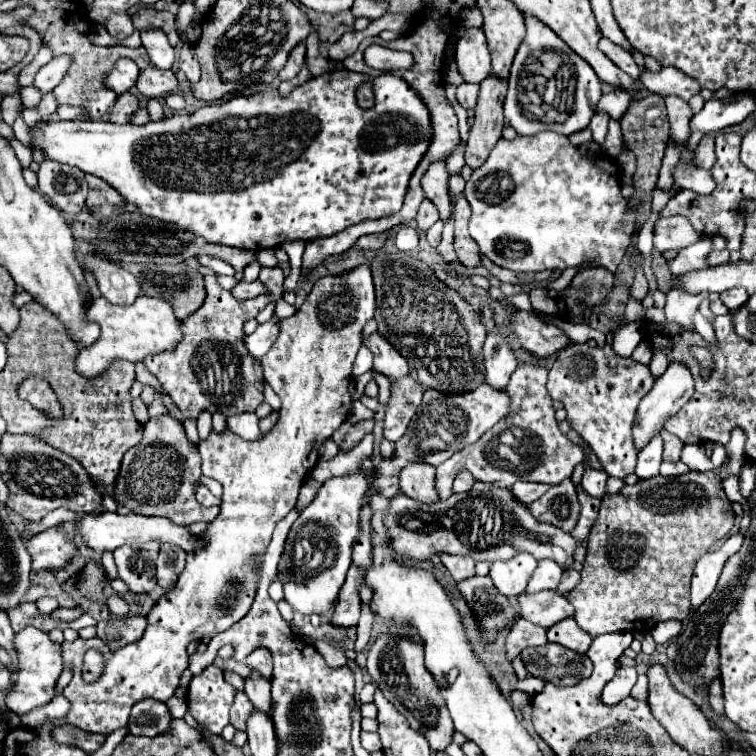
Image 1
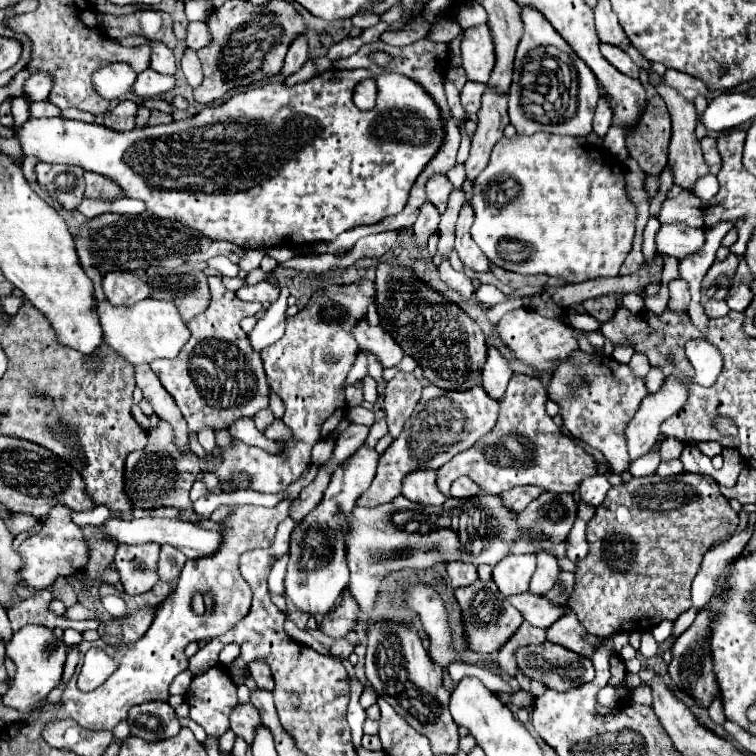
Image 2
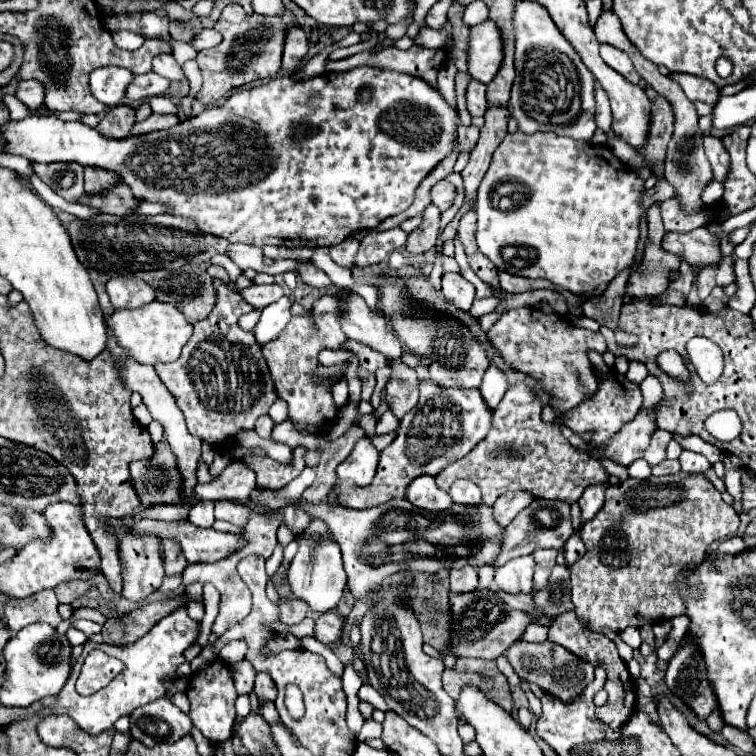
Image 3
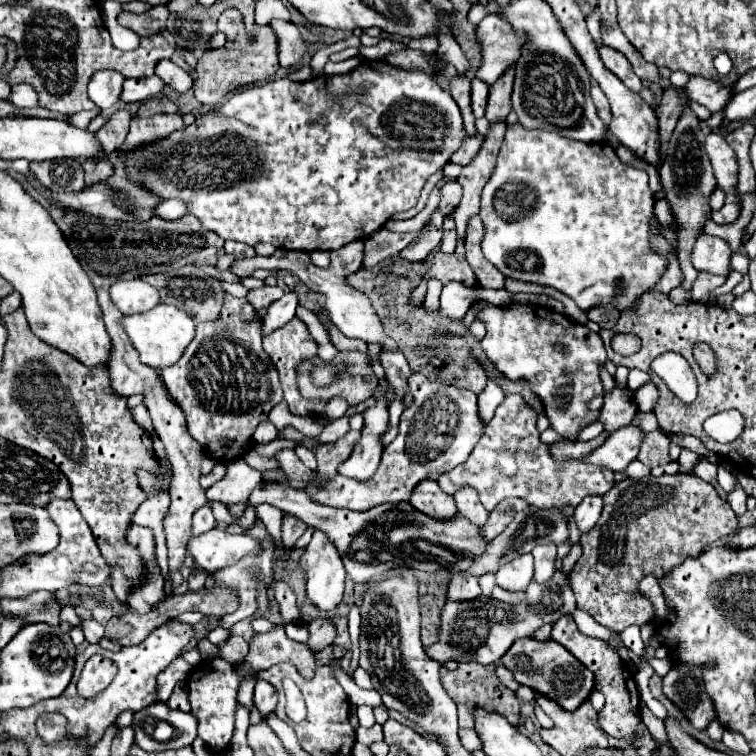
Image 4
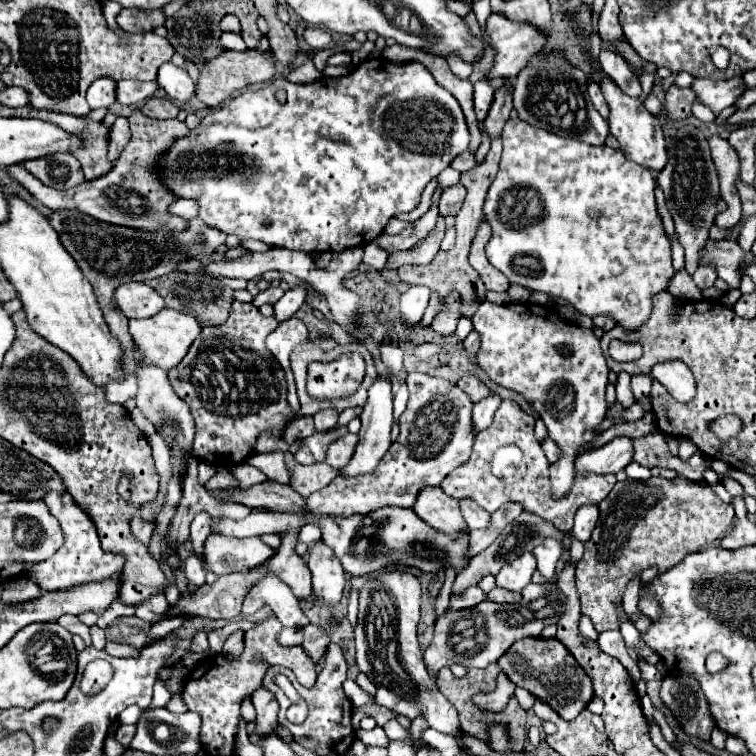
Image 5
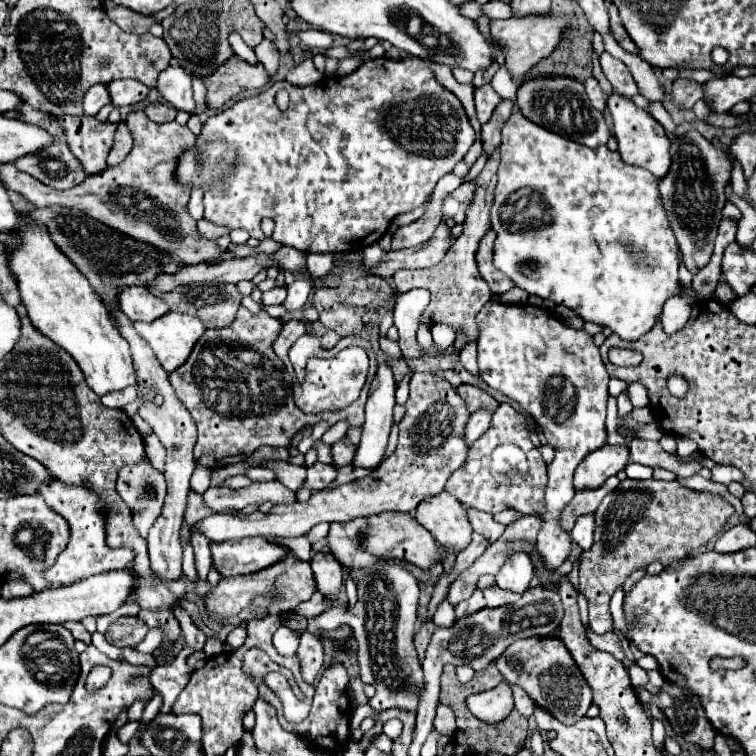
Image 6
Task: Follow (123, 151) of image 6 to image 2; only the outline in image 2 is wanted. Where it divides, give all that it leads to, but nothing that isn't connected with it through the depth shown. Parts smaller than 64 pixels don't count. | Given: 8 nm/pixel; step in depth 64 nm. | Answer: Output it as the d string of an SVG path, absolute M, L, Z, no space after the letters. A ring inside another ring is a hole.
M126 100L114 106L110 112L106 112L102 124L108 126L110 130L126 132L126 130L134 130L134 118L136 118L136 104Z

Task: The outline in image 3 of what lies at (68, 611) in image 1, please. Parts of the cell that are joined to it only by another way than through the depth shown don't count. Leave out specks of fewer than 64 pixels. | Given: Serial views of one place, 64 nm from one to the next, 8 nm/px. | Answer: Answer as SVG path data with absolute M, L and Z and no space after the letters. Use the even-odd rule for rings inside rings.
M78 608L78 610L74 610L74 616L72 616L72 618L74 618L74 620L94 620L94 622L100 624L101 626L107 620L107 618L98 609L91 608Z

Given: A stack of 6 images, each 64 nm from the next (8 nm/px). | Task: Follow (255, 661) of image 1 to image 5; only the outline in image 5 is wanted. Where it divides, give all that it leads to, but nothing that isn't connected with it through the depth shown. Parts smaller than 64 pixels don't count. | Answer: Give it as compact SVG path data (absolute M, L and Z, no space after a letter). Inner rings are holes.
M260 686L260 690L256 690L256 696L252 696L252 704L256 708L256 734L260 736L276 734L278 702L272 698L272 694L268 694L268 690Z

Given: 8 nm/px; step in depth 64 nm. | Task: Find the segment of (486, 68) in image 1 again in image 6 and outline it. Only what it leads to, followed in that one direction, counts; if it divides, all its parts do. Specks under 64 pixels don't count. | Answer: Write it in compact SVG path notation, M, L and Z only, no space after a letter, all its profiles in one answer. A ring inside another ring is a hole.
M548 12L542 16L526 16L526 18L512 16L508 20L492 20L490 32L492 32L494 40L502 46L502 50L506 54L506 66L508 66L510 74L516 78L516 76L528 74L530 68L534 68L538 62L546 60L556 50L566 26L568 26L566 16Z

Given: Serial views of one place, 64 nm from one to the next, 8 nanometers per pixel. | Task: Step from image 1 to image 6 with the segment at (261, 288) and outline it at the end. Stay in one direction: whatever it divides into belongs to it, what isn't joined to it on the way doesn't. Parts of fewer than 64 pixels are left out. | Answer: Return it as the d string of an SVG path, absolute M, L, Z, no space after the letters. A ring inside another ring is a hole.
M274 288L274 290L268 290L262 294L262 300L264 304L280 304L286 300L286 288Z

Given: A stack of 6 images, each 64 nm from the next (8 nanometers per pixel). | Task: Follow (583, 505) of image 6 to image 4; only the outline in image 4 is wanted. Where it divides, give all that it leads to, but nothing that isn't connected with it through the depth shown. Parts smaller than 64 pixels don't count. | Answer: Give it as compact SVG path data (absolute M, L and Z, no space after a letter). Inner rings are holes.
M512 394L496 408L492 422L486 426L470 458L448 474L442 474L438 484L450 496L464 486L478 490L480 502L488 512L506 498L522 498L538 510L560 510L564 520L570 522L572 512L586 496L604 496L612 488L614 474L610 470L600 470L598 466L586 466L586 462L580 460L556 462L550 456L548 444L540 442L536 412L522 396ZM558 464L562 464L564 470L558 470Z

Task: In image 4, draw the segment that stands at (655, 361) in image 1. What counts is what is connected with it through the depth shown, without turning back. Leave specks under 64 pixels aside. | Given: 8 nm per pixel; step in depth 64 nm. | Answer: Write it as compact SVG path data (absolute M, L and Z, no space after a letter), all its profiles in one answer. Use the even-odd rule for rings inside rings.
M648 382L644 388L640 388L636 392L634 398L636 398L636 404L638 404L638 410L640 412L650 412L654 408L654 404L656 404L658 390L656 390L656 386L652 382Z

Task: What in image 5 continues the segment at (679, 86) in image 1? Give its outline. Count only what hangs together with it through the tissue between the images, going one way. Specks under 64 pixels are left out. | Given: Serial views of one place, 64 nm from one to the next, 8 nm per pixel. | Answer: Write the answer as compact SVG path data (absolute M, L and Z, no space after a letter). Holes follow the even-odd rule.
M696 78L692 88L696 90L698 100L702 100L716 116L732 106L746 90L746 84L742 78L732 80L710 80L710 78Z

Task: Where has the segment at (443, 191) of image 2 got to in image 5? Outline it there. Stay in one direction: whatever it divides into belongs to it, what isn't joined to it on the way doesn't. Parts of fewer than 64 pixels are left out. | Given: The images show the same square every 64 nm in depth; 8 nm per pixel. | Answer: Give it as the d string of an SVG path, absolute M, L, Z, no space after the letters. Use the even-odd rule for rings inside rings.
M462 184L446 188L440 196L440 214L442 216L456 216L462 208L464 198L466 198L466 188Z

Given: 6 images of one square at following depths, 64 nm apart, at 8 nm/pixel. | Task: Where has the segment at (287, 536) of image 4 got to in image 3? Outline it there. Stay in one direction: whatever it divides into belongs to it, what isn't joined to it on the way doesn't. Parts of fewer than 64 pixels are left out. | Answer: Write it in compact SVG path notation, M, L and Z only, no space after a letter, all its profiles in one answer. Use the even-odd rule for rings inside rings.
M286 506L282 512L284 512L284 524L290 528L294 538L298 538L310 524L308 514L304 514L302 510L292 510L292 506Z

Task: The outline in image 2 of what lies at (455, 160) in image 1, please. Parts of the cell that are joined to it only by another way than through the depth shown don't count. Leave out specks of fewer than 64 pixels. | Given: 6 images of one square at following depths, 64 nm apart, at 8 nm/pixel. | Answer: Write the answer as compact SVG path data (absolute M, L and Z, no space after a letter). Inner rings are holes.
M456 164L446 176L448 176L448 180L454 184L454 188L460 190L460 188L464 186L464 166L462 166L462 164Z

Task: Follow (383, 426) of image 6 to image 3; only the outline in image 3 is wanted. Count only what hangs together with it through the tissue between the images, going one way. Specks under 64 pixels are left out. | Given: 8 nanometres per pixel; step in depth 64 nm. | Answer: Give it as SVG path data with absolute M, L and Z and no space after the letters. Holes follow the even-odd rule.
M362 438L354 446L352 454L338 466L338 478L348 478L360 486L368 486L368 482L372 482L376 474L378 456L380 452L374 448L370 438Z

